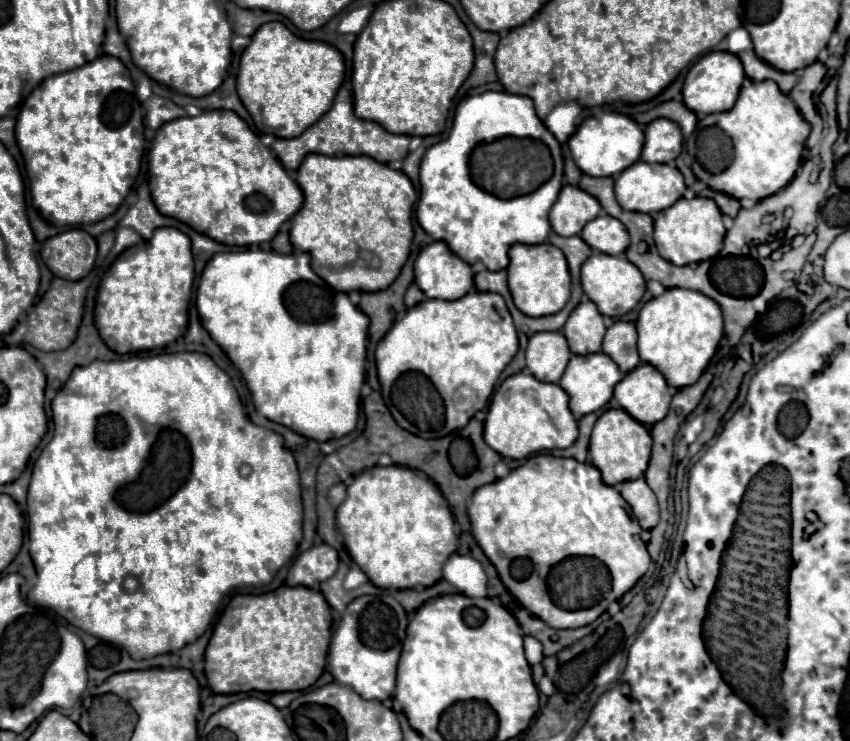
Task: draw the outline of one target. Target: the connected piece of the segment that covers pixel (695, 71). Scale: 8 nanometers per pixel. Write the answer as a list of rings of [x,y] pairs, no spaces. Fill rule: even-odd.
[[[709,52],[699,62],[695,62],[687,72],[683,82],[683,102],[695,114],[725,112],[733,108],[743,78],[743,64],[737,56],[733,56],[731,52]]]

